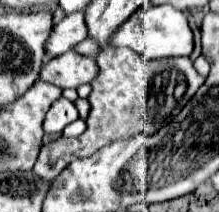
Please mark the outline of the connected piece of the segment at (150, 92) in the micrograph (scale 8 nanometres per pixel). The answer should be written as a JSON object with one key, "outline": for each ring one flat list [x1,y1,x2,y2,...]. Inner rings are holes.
{"outline":[[113,47,103,51,97,59,99,75,91,83,93,91,89,95,91,111,87,117,87,129,79,137,59,137,57,141,43,145,41,155,33,167,33,171,45,181,53,181,71,161,89,157,97,153,101,147,117,141,131,139,139,133,153,135,163,125,171,123,185,103,195,95,195,91,203,85,203,77,195,71,193,61,189,57,171,57,171,59,155,59,147,61,139,57,139,53,123,47]]}

